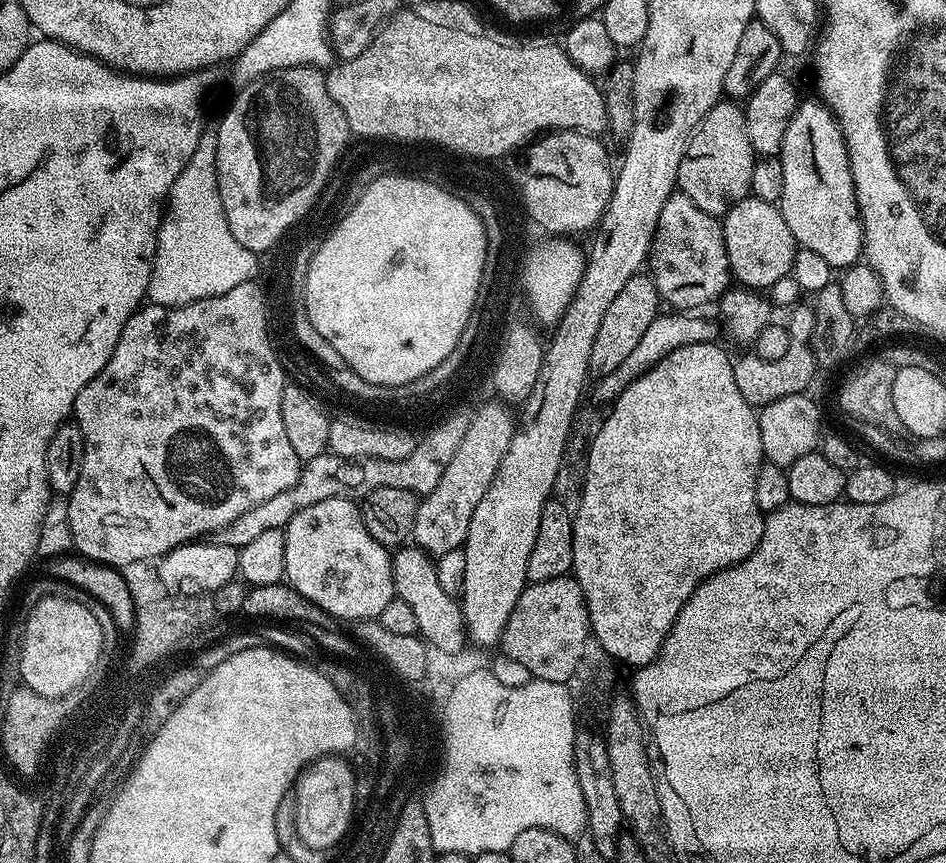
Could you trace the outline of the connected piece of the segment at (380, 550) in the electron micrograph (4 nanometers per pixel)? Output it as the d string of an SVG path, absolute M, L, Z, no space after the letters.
M326 498L326 502L314 502L314 506L306 506L306 510L298 510L298 514L290 518L290 522L283 530L286 538L284 580L291 584L294 590L298 590L298 594L322 606L322 610L326 610L326 614L330 614L336 621L375 620L382 614L382 609L396 599L392 556L383 544L370 538L370 530L366 530L364 513L357 501Z

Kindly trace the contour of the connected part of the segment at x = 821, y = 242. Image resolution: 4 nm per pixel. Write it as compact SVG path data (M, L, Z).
M801 99L790 118L790 126L786 126L786 138L779 154L783 189L778 207L799 247L814 250L814 254L830 262L833 270L843 270L861 259L864 221L856 200L844 129L836 112L828 104L816 100Z

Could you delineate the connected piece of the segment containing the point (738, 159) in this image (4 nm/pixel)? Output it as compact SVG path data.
M721 99L706 114L706 118L702 118L688 139L682 166L678 166L676 187L706 214L723 218L735 204L750 195L750 173L754 171L757 159L750 146L750 134L746 134L743 107L731 99Z

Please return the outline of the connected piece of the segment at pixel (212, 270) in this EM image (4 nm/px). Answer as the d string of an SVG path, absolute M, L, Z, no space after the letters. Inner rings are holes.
M205 130L198 150L190 154L190 162L186 162L182 174L174 178L160 226L156 229L156 253L147 294L153 304L177 308L202 298L226 294L226 290L234 290L234 286L250 278L250 266L238 266L234 246L230 250L230 262L226 254L222 256L222 220L226 220L226 210L218 190L217 154L216 133Z

